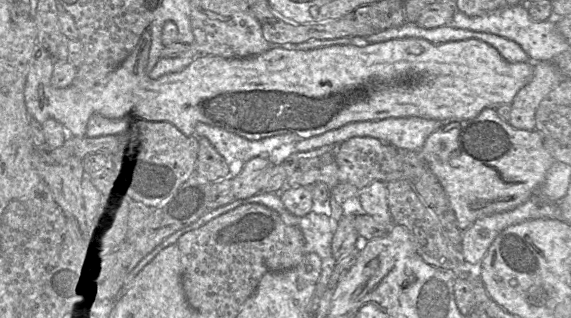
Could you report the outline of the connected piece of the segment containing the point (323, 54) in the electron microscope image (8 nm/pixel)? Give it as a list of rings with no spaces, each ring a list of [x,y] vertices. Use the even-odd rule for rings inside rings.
[[[146,30],[141,35],[132,52],[106,80],[89,89],[79,89],[73,85],[65,88],[55,88],[52,86],[51,77],[55,65],[54,58],[43,46],[36,44],[24,91],[25,104],[30,117],[41,124],[43,124],[47,119],[55,119],[64,126],[69,136],[75,137],[85,137],[87,123],[90,117],[94,114],[100,114],[112,119],[167,121],[174,124],[187,136],[196,136],[197,124],[206,123],[235,133],[249,140],[259,140],[282,134],[296,134],[302,138],[310,138],[340,128],[352,122],[411,116],[443,120],[444,122],[471,119],[476,117],[485,108],[497,108],[503,104],[511,104],[519,90],[531,80],[535,64],[532,61],[511,63],[503,58],[496,48],[478,39],[434,44],[422,38],[402,38],[370,43],[366,46],[334,45],[309,50],[297,50],[289,48],[289,46],[273,46],[267,52],[246,58],[223,58],[221,56],[202,55],[194,60],[188,67],[179,72],[168,73],[158,79],[152,79],[146,72],[150,48],[151,34],[149,30]]]

